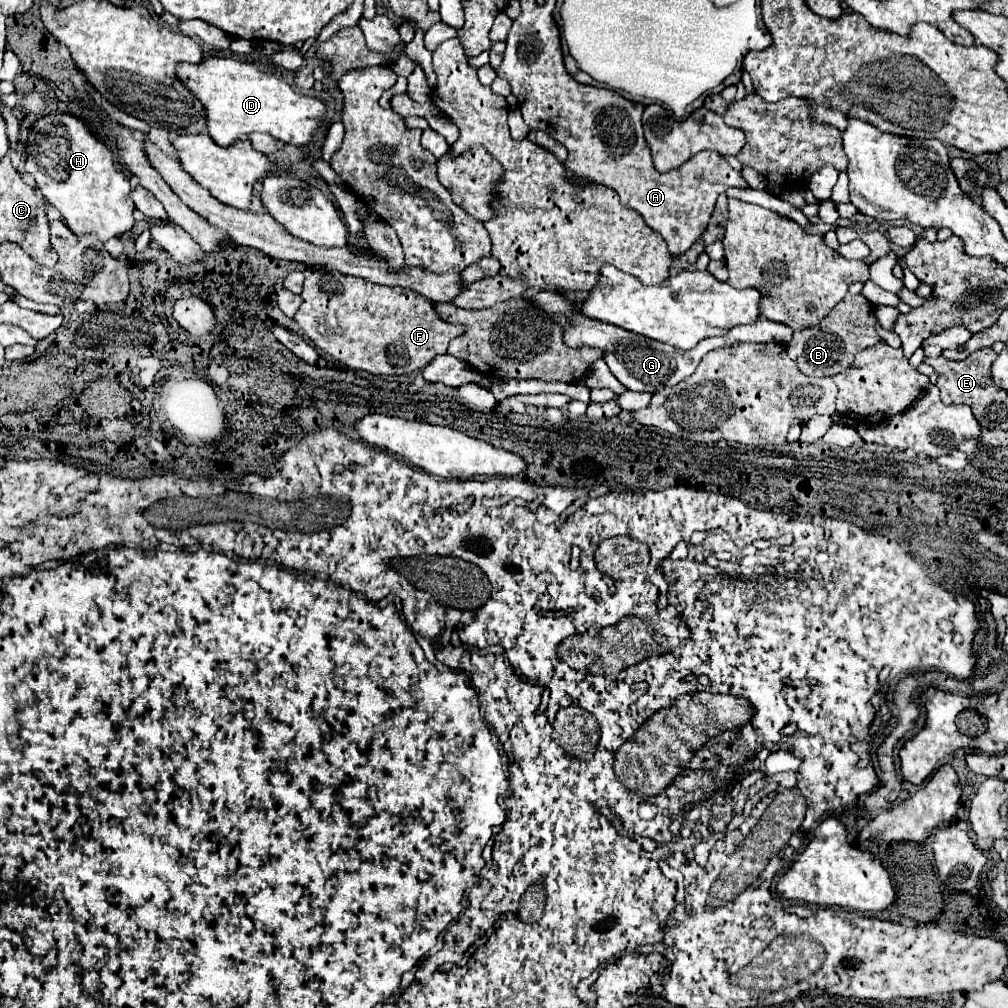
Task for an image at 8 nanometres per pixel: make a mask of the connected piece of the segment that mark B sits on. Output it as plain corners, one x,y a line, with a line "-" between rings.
859,292
847,294
843,302
839,302
827,318
819,326
805,328
793,334
791,344
787,346
787,354
797,362
799,370
805,376
835,376
853,366
853,358
857,352
883,342
875,330
877,316
873,304

